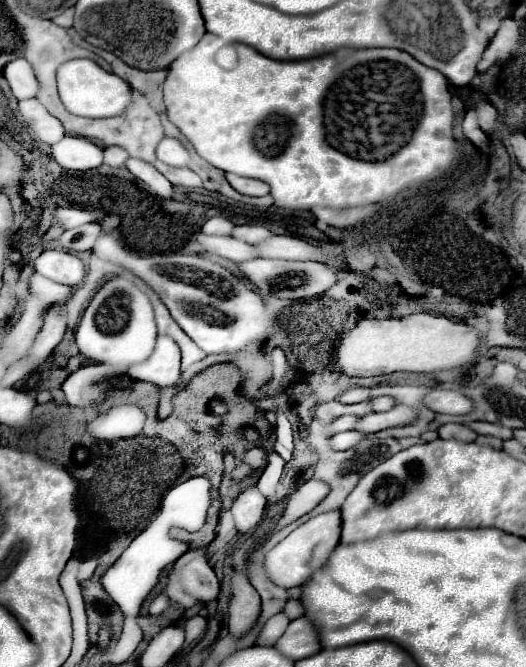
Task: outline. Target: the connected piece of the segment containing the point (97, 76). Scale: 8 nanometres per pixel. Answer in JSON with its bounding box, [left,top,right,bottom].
[57,59,131,117]

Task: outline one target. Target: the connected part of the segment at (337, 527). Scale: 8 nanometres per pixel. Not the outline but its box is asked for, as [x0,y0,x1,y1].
[265,511,341,589]

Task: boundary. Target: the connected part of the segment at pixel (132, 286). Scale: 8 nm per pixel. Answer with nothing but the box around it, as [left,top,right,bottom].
[75,277,157,367]

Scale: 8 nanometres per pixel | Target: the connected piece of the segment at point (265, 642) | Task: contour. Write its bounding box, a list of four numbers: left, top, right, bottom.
[255,613,289,647]

